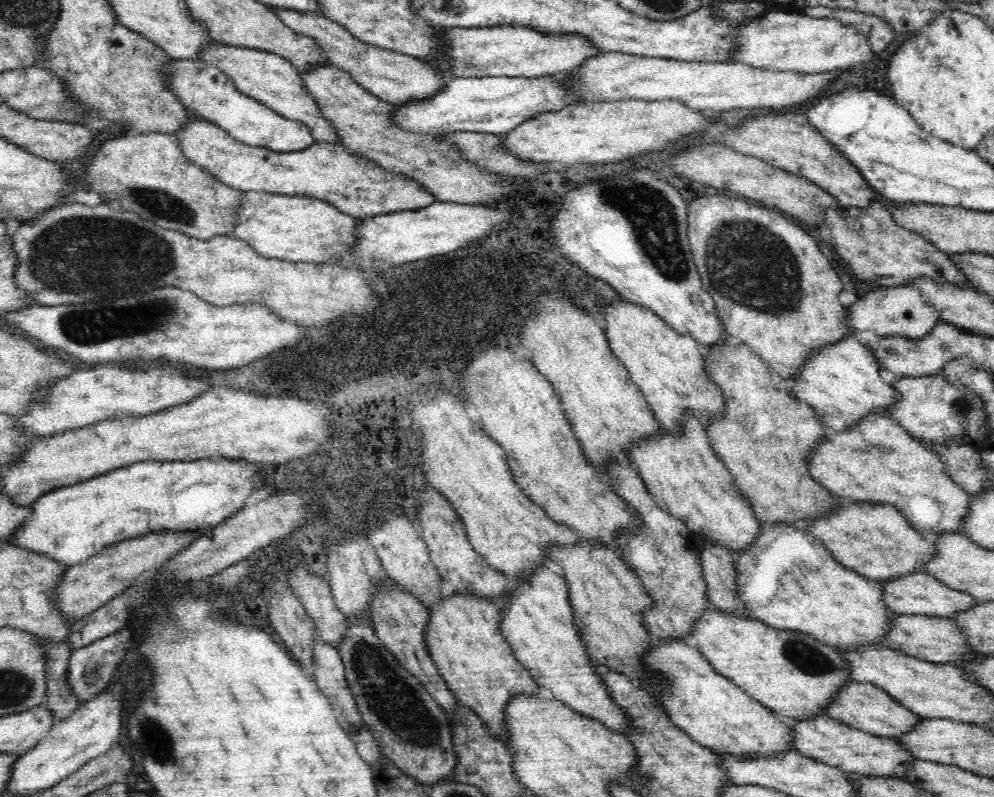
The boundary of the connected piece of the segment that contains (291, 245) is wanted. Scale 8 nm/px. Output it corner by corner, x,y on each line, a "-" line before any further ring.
242,190
236,209
238,224
227,236
246,241
256,253
266,258
298,263
330,263
338,256
346,256
354,242
356,219
317,198

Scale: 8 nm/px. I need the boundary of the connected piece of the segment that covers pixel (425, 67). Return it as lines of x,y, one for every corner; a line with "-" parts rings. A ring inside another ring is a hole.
268,7
284,25
296,31
296,34
314,39
320,55
326,59
326,64
342,69
350,75
365,91
379,97
384,102
402,104
412,98
428,98
436,94
436,90
444,84
440,73
434,67
420,61
418,57
397,53
388,49
381,49
374,45
356,39
350,31
342,25
325,18
318,13
300,13
294,9
284,7

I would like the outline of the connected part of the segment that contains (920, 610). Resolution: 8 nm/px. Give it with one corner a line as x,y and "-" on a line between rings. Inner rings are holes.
916,571
902,574
892,580
880,580
882,583
882,601
895,614
927,614
945,619
958,610
970,608
976,599
968,593
954,590
926,572

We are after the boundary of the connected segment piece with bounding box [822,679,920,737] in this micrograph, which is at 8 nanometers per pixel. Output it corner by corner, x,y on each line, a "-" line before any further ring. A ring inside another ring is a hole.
852,679
844,682
834,692
832,702
828,702
822,709
824,709
824,714
835,718
845,725
879,737
900,736
900,734
908,732
920,720
919,715
900,705
896,699
890,697
880,687
870,683
856,682

